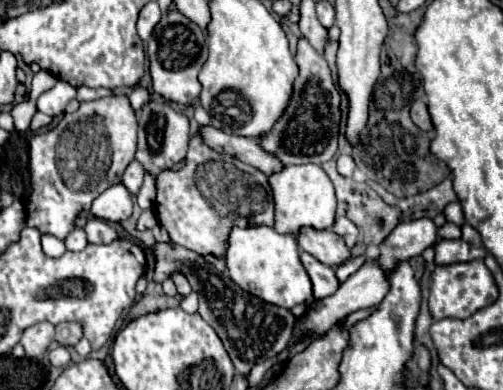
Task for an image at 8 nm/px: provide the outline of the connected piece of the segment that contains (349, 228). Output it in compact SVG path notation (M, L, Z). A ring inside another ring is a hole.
M337 216L337 218L335 218L335 224L331 226L331 230L333 230L335 234L339 234L339 236L345 240L347 246L355 246L355 242L357 242L357 234L359 234L359 228L357 228L351 220Z

